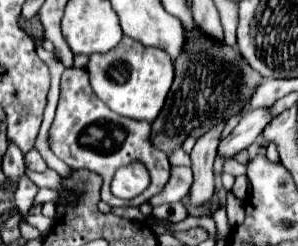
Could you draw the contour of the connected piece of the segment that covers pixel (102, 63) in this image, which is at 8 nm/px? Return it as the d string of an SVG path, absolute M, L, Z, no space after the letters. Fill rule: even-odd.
M123 36L123 40L105 54L91 54L87 72L93 92L119 116L153 122L161 112L167 92L173 82L173 60L159 48L143 46L141 42Z

